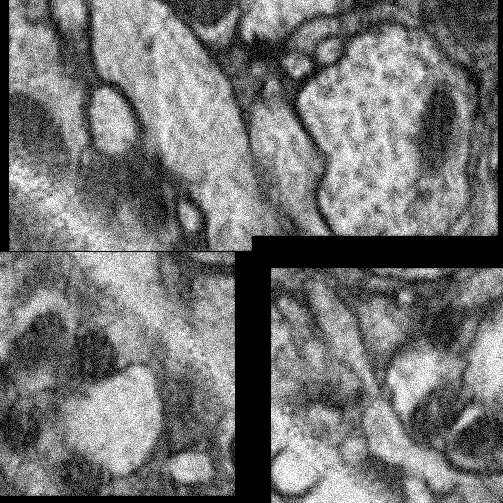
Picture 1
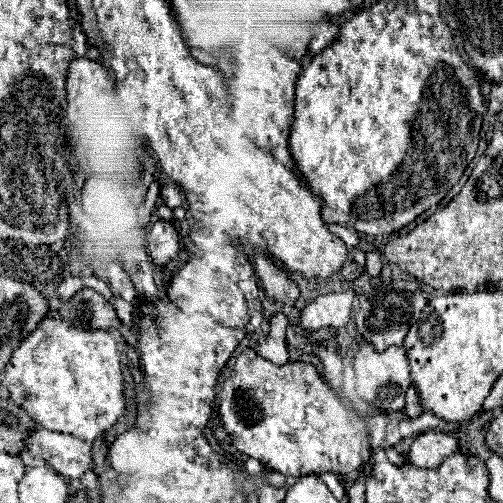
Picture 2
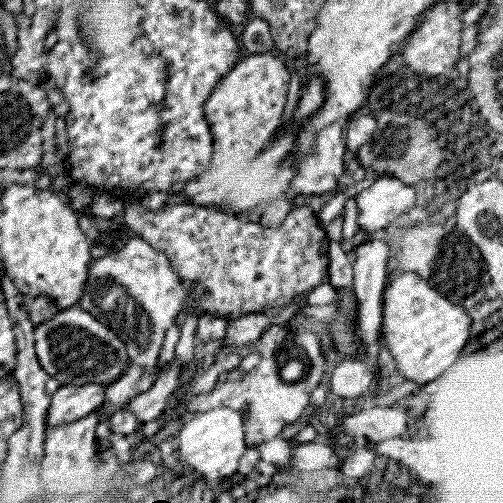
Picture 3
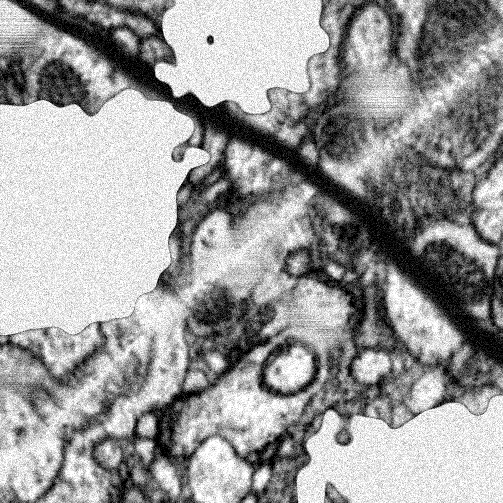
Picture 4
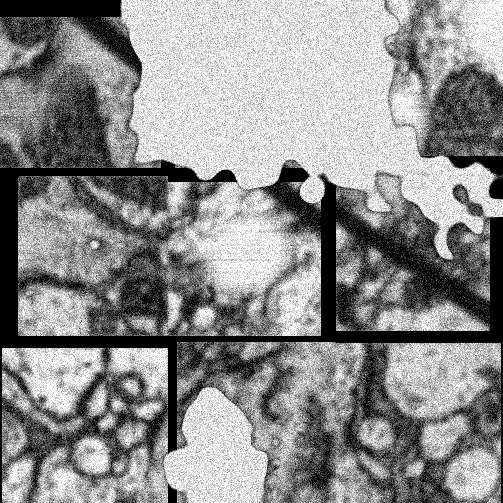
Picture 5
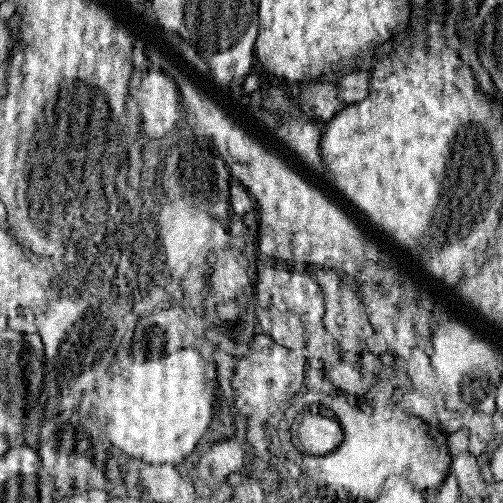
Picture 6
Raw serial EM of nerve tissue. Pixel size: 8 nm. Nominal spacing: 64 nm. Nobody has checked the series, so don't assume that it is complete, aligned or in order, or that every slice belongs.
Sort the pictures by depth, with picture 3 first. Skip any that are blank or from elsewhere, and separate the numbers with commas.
3, 1, 4, 6, 5, 2

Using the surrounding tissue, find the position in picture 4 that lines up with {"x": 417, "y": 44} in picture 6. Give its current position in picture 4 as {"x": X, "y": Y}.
{"x": 69, "y": 7}

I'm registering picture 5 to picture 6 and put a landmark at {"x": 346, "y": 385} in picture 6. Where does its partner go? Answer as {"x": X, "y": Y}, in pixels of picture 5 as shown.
{"x": 260, "y": 353}

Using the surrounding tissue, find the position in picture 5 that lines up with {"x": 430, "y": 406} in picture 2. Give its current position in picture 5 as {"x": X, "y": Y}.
{"x": 88, "y": 409}

